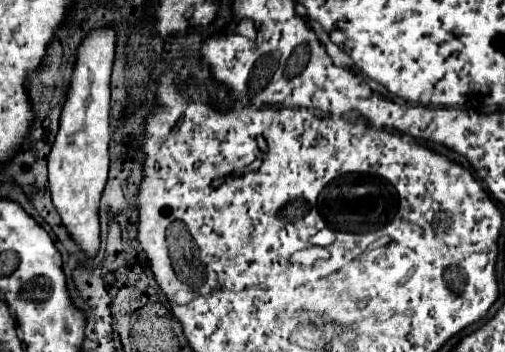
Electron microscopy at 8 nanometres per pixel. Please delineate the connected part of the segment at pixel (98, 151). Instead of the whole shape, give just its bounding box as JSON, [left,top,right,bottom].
[49,29,115,259]

